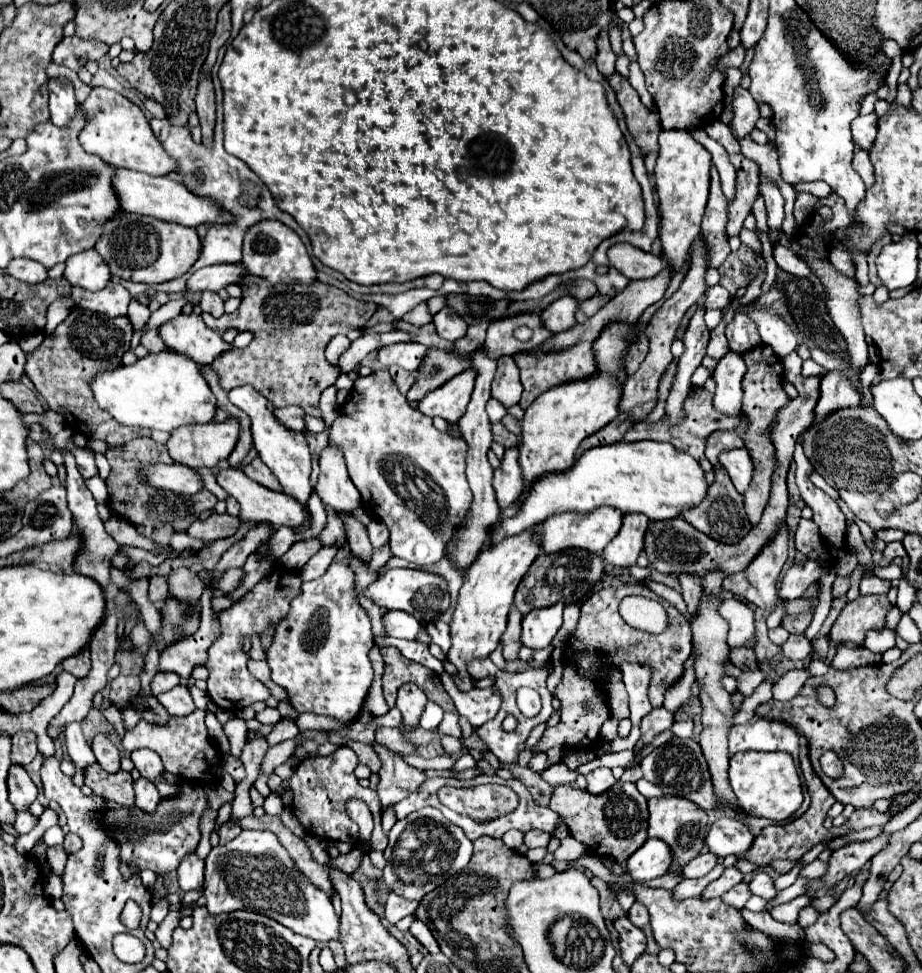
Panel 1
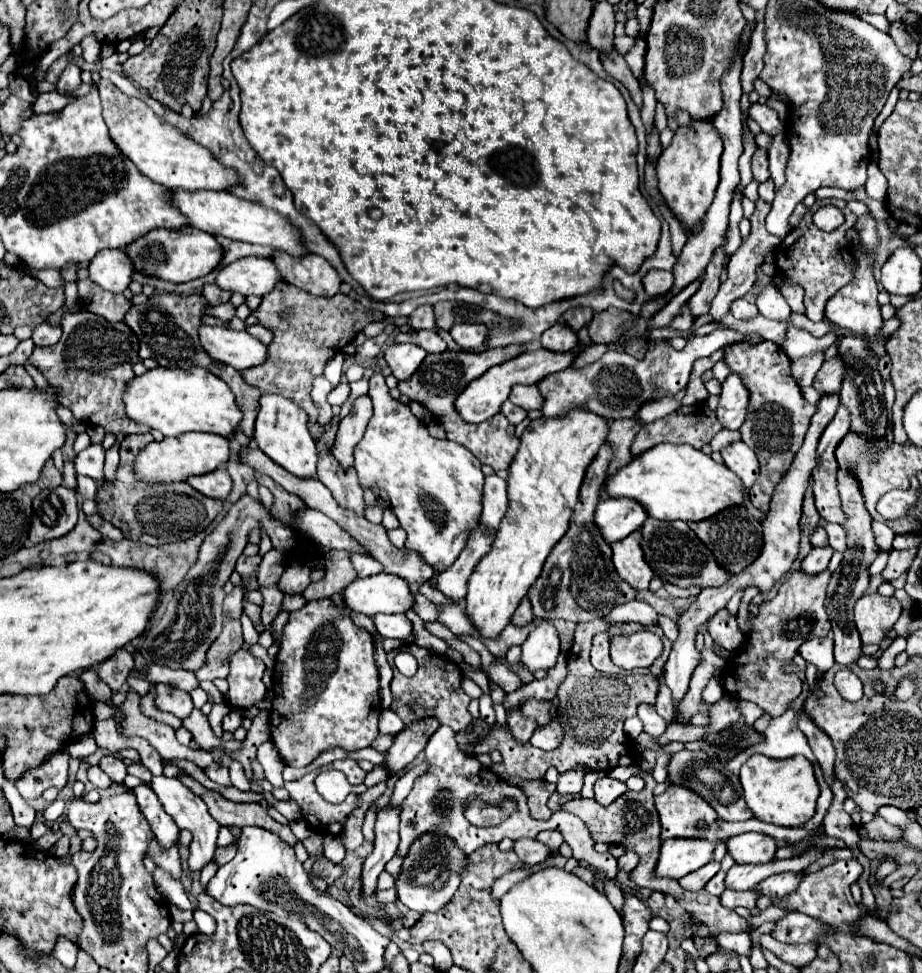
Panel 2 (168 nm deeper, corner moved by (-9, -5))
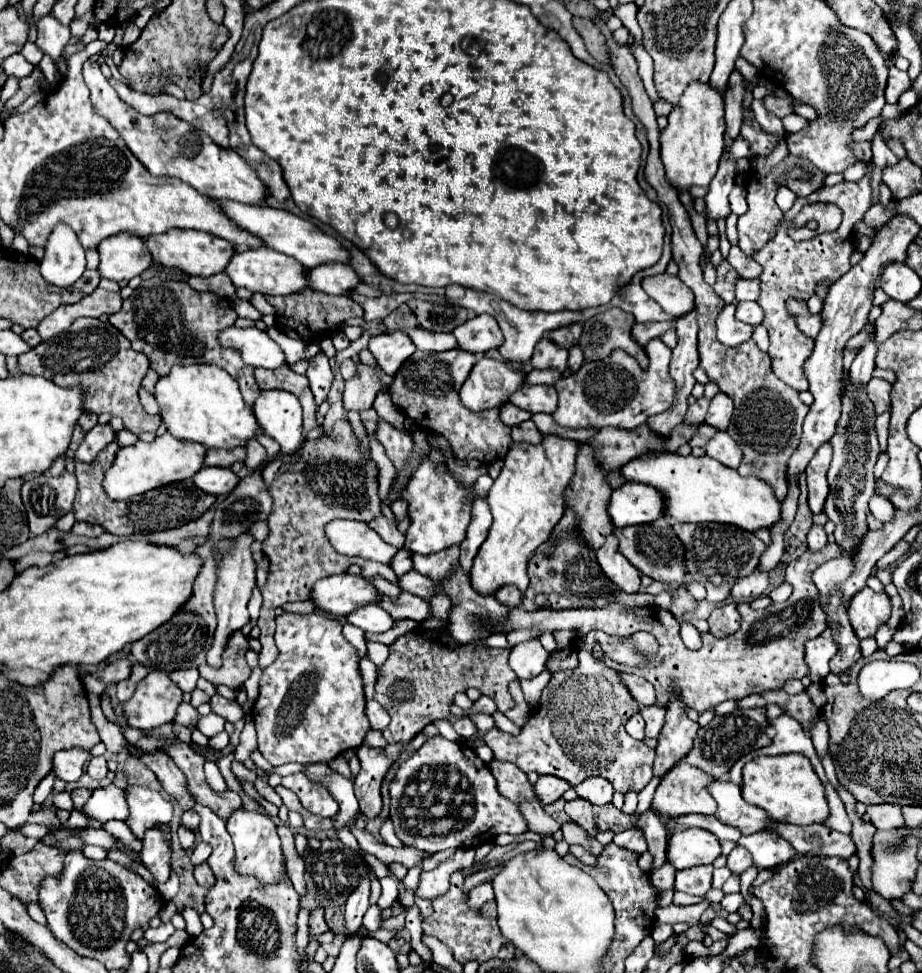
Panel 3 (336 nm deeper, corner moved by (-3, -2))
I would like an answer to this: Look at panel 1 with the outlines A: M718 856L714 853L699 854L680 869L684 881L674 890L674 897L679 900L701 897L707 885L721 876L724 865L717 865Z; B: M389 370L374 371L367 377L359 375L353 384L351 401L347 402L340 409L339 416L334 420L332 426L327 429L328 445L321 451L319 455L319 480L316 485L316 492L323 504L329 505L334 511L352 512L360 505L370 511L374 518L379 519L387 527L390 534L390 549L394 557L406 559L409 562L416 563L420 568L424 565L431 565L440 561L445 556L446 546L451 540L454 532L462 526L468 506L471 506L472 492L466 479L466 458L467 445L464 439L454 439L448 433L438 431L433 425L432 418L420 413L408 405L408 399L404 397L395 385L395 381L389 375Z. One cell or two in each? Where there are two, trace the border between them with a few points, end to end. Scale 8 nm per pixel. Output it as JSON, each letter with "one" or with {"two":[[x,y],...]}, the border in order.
{"A":{"two":[[716,864],[703,876],[686,878]]},"B":{"two":[[329,444],[337,445],[342,450],[348,476],[358,491],[362,504]]}}

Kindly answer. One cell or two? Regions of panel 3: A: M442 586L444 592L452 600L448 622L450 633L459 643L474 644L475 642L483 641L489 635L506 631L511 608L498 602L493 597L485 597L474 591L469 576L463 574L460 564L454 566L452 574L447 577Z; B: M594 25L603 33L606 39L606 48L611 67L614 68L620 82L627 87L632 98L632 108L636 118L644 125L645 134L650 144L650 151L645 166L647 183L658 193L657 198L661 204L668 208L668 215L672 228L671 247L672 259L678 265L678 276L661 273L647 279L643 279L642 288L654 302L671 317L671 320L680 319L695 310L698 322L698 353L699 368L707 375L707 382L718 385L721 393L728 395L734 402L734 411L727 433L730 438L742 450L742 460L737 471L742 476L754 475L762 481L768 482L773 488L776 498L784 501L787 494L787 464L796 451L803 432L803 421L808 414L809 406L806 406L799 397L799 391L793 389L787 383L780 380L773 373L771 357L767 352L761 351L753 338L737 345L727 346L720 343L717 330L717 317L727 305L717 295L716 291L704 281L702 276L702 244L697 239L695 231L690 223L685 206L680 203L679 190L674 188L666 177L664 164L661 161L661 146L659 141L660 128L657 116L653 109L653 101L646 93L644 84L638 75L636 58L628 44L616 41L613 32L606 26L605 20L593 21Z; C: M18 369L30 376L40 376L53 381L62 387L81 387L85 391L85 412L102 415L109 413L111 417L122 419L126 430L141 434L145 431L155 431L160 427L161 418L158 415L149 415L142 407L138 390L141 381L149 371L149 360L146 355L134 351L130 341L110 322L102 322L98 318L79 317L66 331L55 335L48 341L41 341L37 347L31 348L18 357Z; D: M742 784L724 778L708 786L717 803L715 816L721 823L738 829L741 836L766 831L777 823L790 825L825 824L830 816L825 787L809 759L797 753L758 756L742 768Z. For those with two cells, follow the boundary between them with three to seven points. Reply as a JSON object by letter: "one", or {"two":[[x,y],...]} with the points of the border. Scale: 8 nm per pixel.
{"A":"one","B":{"two":[[678,276],[692,291],[695,309]]},"C":"one","D":{"two":[[741,785],[741,796],[748,802],[760,807],[772,819],[778,822]]}}

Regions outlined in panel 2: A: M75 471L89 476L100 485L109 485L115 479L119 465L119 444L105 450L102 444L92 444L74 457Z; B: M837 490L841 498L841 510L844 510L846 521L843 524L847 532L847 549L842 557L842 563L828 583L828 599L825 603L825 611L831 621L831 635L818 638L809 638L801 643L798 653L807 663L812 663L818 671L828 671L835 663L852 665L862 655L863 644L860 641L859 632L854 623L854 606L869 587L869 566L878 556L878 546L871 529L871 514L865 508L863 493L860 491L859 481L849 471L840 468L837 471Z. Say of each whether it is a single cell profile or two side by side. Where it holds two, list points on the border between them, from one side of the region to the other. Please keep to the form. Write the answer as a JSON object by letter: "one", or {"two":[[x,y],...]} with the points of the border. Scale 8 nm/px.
{"A":{"two":[[106,450],[104,452],[102,468],[103,483]]},"B":{"two":[[831,634],[833,642],[832,654],[835,662]]}}

